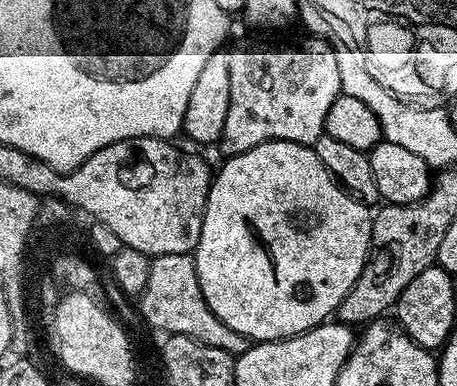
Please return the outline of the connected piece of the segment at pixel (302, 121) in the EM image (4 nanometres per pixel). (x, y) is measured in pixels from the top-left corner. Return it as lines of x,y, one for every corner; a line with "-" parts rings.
320,35
311,36
306,38
305,41
298,42
297,45
240,45
237,49
229,48
227,50
228,62
230,63
230,107
226,111
222,142
224,141
224,149
228,152
228,155
245,153
267,141
293,141
305,147
312,147
316,140
325,134
326,115
329,113
330,107
334,107
334,99
342,96
338,55
336,54
336,45
333,42
328,42
328,39

